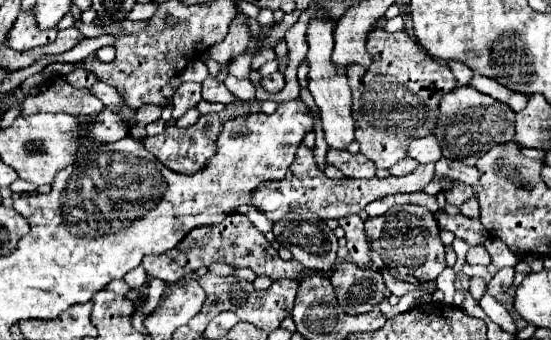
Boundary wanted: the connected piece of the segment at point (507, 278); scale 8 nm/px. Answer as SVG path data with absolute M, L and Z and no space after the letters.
M501 268L501 270L491 278L491 282L487 284L487 294L491 294L491 296L495 298L495 296L499 296L501 292L509 290L511 284L513 284L513 274L515 274L513 268Z

